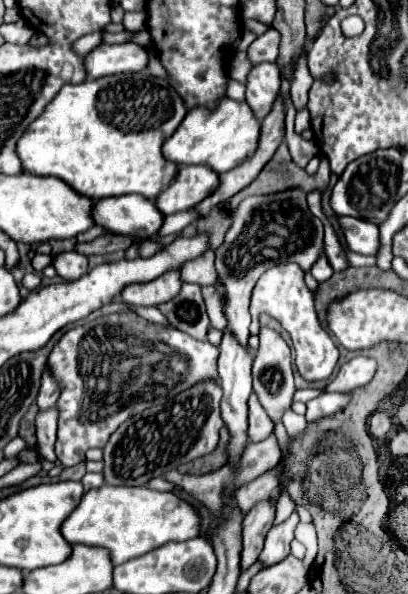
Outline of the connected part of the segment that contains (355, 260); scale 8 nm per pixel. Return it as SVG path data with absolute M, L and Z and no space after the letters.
M348 252L348 260L352 266L376 266L376 258L374 256L360 256L354 252Z

